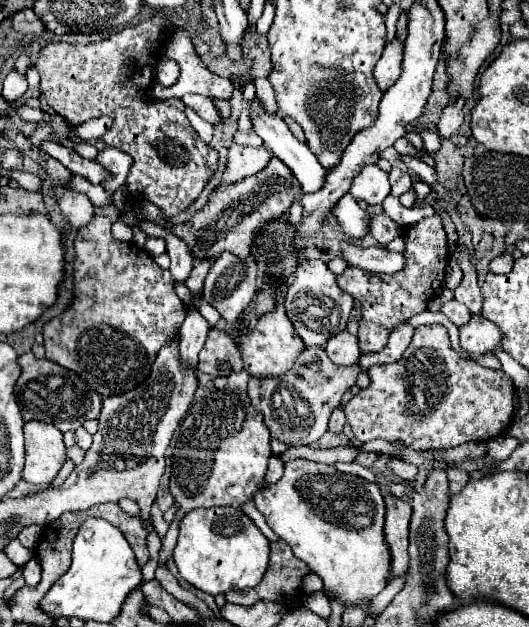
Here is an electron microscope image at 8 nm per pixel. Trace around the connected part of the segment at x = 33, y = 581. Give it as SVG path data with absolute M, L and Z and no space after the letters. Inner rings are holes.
M36 556L24 566L24 580L26 580L26 584L28 586L36 586L38 582L40 582L40 578L42 578L42 566L40 566L40 562L36 560Z

